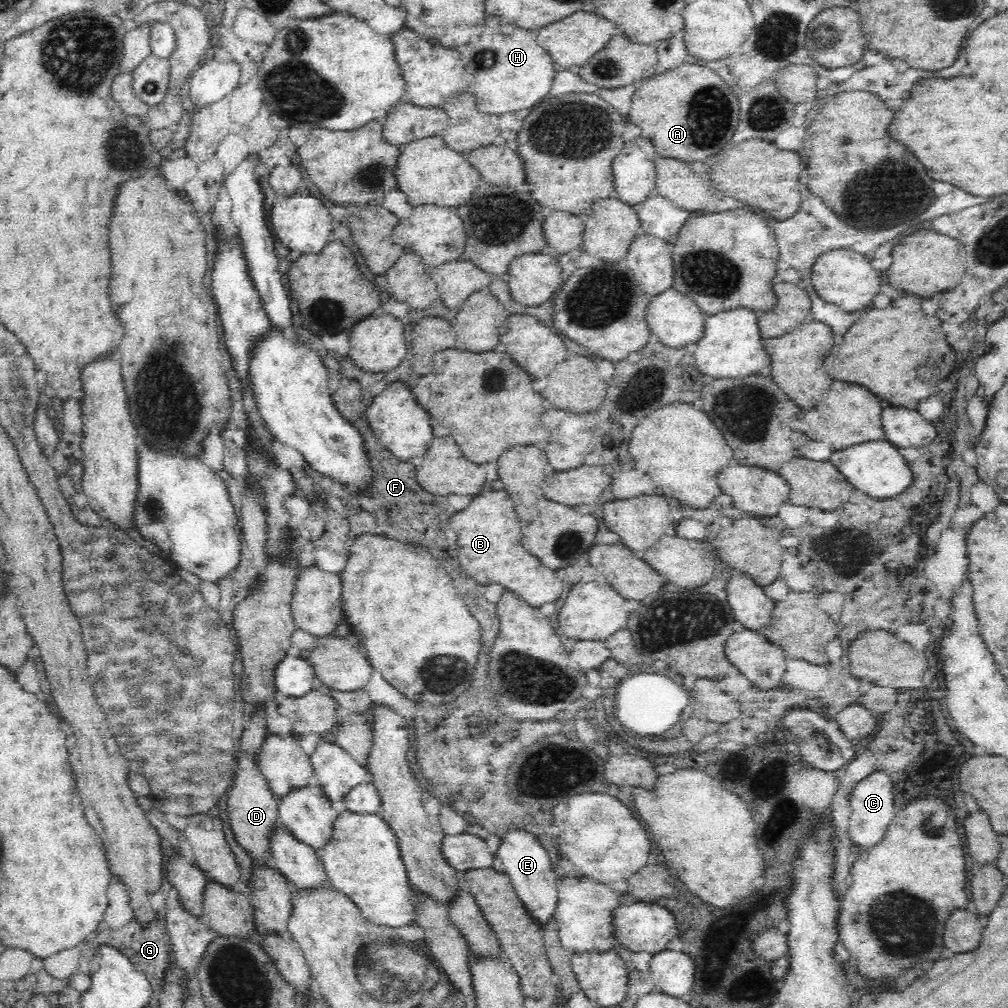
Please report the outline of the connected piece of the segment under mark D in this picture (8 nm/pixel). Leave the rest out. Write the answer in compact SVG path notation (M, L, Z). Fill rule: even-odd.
M256 710L247 715L244 732L241 736L239 750L238 771L234 780L234 788L227 798L228 824L234 833L236 842L250 854L253 864L266 866L270 858L274 858L272 840L274 834L281 827L278 800L269 788L266 777L259 768L262 744L266 740L267 720L263 710Z

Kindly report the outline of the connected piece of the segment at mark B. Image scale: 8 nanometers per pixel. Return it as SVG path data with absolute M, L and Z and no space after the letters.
M492 489L472 496L470 506L454 514L449 523L458 536L462 568L482 586L496 582L532 607L554 602L562 596L562 580L556 577L555 569L544 566L534 554L524 550L515 502L506 490Z

